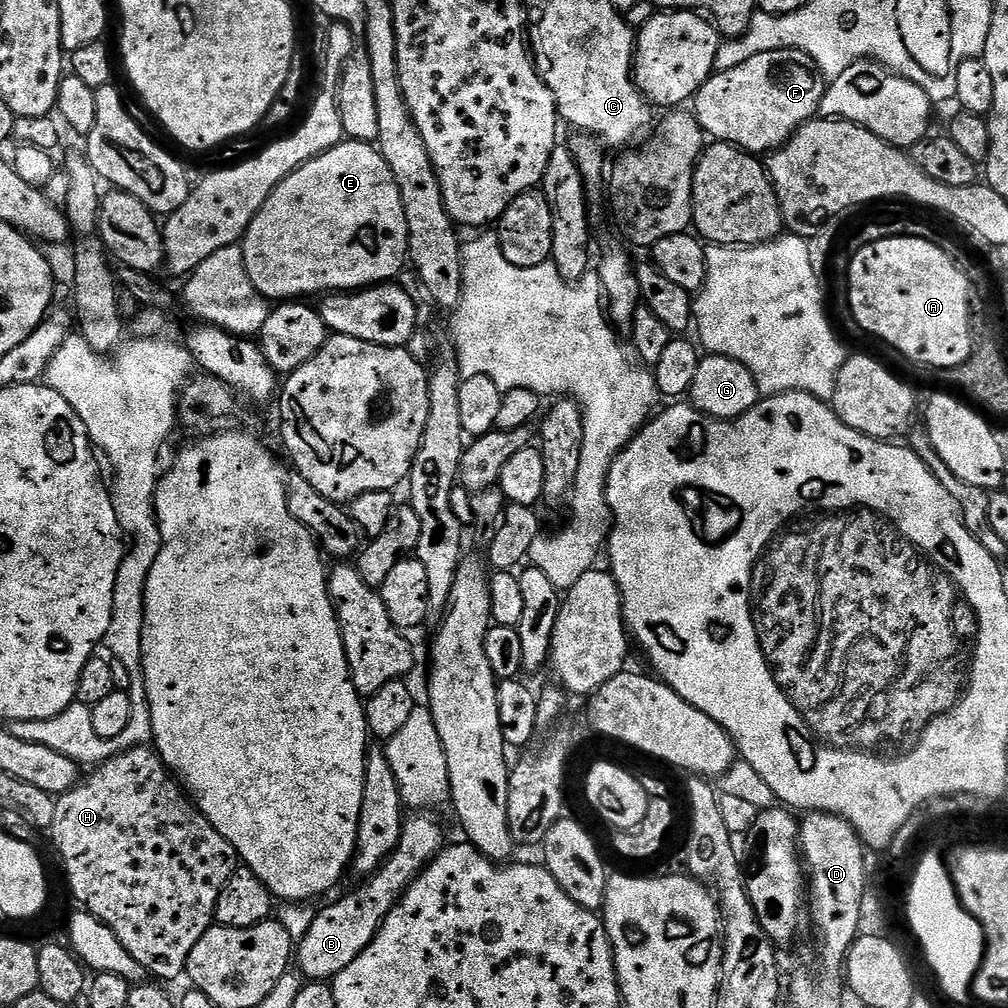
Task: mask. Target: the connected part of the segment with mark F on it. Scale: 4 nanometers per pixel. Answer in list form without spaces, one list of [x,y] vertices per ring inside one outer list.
[[[774,50],[766,54],[754,54],[746,62],[725,72],[713,72],[712,77],[696,91],[694,115],[701,130],[713,141],[732,144],[749,154],[771,154],[784,147],[794,133],[813,119],[820,111],[824,97],[826,77],[818,70],[814,58],[798,50]]]

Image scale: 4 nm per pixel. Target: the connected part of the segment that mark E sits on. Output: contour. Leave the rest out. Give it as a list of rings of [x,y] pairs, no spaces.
[[[345,139],[329,152],[314,157],[306,162],[296,172],[291,172],[273,192],[268,196],[268,201],[258,210],[258,214],[250,222],[248,231],[242,241],[244,249],[244,268],[248,271],[250,282],[262,295],[267,296],[272,302],[292,302],[297,298],[312,298],[315,292],[319,294],[339,294],[342,292],[353,293],[357,290],[371,288],[377,284],[392,282],[396,275],[403,270],[408,260],[408,227],[406,214],[402,206],[402,198],[398,194],[398,182],[394,182],[394,174],[390,174],[390,166],[386,166],[386,158],[382,158],[376,144],[364,144],[361,140]]]

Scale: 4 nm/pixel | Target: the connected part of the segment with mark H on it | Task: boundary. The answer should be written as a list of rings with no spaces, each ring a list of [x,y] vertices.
[[[155,747],[131,748],[120,752],[117,756],[105,760],[93,772],[96,773],[89,780],[87,777],[75,788],[71,788],[69,792],[65,792],[63,796],[59,797],[54,810],[54,822],[50,835],[52,835],[53,842],[56,843],[57,850],[60,851],[60,860],[64,863],[65,874],[68,875],[68,888],[72,891],[73,898],[80,903],[77,905],[83,906],[90,915],[96,916],[108,926],[118,941],[122,942],[127,953],[145,967],[149,977],[155,978],[157,981],[176,980],[179,976],[185,975],[190,950],[194,950],[194,946],[198,946],[198,938],[202,938],[202,934],[206,934],[206,930],[213,927],[218,894],[222,894],[222,886],[226,886],[226,882],[235,874],[238,867],[236,851],[234,846],[230,846],[230,842],[226,842],[226,838],[222,838],[222,834],[218,834],[218,830],[214,830],[214,826],[210,826],[208,819],[200,813],[200,809],[189,799],[183,787],[165,768]]]

